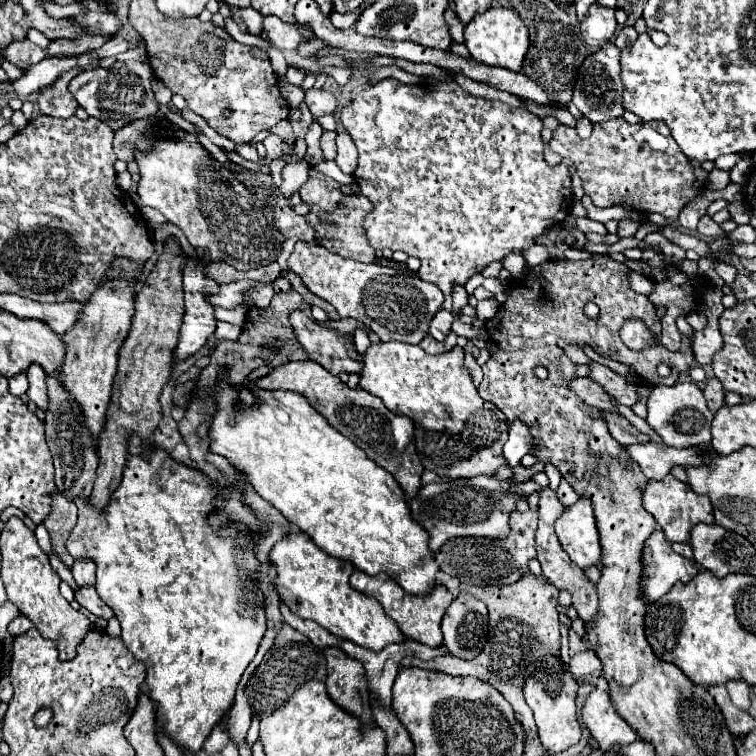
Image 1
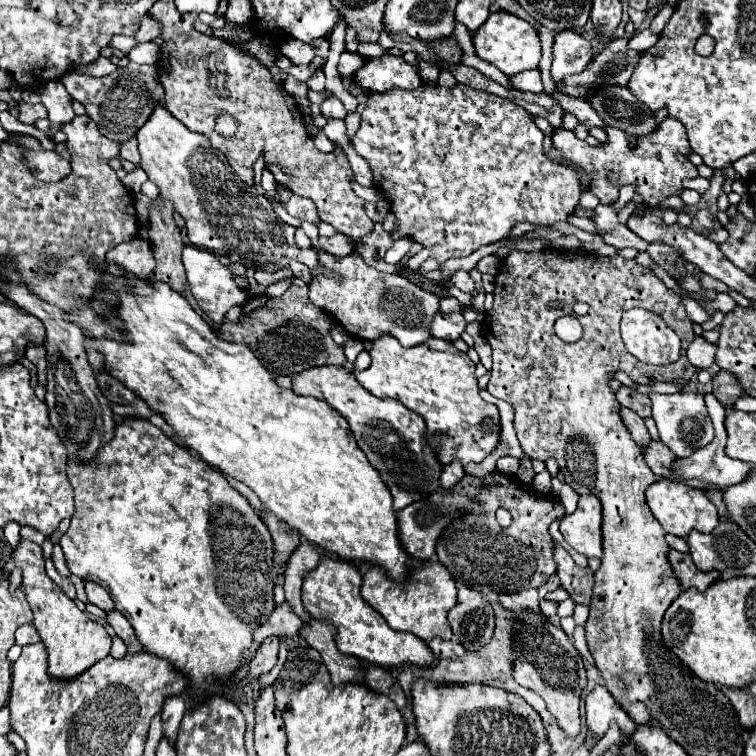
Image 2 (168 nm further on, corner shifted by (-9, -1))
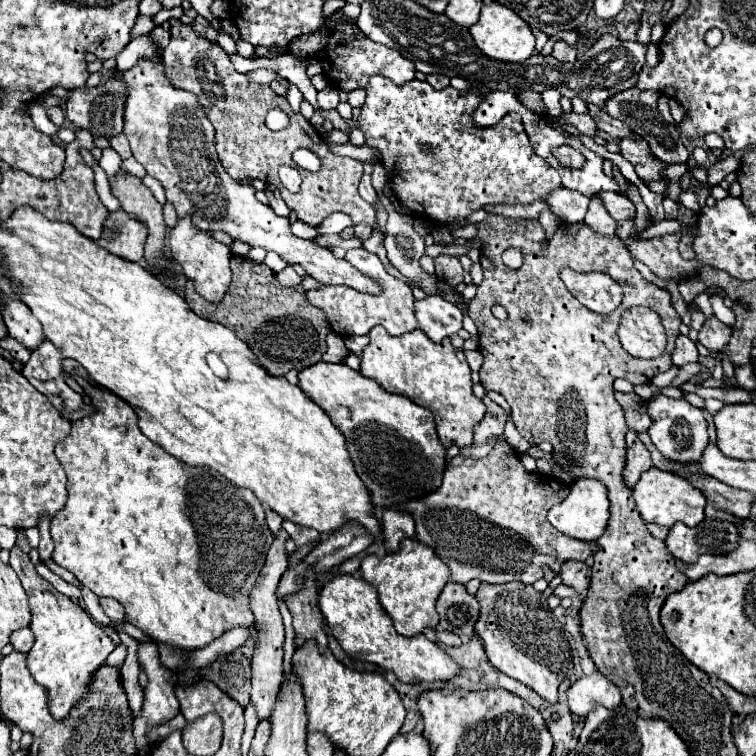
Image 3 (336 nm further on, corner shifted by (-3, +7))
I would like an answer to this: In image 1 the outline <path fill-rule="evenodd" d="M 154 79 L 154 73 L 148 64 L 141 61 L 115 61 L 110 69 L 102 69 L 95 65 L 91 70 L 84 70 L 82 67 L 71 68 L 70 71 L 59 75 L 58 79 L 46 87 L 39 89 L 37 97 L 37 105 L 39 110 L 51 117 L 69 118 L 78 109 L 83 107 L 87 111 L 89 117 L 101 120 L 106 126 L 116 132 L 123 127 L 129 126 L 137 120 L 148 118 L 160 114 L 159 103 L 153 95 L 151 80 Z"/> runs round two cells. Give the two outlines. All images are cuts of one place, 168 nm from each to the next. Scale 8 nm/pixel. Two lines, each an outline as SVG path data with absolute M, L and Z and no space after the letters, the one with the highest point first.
M115 61L110 69L102 69L95 65L91 70L84 70L76 75L69 82L68 89L73 98L77 101L78 106L83 107L87 111L89 117L101 120L106 126L116 132L123 127L129 126L137 120L148 118L160 114L159 103L153 95L151 80L154 79L154 73L148 64L141 61Z
M71 68L70 71L59 75L58 79L46 87L39 89L37 105L39 110L51 117L69 118L78 109L78 103L69 92L68 85L73 77L82 73L84 68Z

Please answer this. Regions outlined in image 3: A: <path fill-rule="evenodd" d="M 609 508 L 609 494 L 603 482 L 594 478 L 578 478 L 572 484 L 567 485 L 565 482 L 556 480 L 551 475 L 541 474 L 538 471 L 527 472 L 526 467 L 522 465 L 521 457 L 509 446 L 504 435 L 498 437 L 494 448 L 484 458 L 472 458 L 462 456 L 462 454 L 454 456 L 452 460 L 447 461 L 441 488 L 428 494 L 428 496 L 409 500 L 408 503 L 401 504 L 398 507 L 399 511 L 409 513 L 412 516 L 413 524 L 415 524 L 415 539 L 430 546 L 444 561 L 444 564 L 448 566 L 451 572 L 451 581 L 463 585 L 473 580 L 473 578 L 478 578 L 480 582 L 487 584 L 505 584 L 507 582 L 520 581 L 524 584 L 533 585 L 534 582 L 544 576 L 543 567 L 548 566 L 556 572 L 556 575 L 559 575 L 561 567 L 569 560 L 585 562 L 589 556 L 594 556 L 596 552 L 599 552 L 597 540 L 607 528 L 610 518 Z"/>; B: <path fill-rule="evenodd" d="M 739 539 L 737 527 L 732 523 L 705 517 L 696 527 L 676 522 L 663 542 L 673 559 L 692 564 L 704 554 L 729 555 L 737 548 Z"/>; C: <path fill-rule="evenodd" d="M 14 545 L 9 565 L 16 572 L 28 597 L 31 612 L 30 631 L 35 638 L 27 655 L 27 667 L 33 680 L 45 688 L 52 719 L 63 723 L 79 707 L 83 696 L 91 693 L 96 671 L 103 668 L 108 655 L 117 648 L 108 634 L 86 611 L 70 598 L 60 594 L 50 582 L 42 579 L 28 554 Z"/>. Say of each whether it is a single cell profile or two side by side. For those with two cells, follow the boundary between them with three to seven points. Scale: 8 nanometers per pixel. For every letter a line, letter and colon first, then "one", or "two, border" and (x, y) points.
A: two, border (569, 485), (568, 493), (546, 513), (546, 519), (561, 533), (570, 537), (596, 542)
B: one
C: one

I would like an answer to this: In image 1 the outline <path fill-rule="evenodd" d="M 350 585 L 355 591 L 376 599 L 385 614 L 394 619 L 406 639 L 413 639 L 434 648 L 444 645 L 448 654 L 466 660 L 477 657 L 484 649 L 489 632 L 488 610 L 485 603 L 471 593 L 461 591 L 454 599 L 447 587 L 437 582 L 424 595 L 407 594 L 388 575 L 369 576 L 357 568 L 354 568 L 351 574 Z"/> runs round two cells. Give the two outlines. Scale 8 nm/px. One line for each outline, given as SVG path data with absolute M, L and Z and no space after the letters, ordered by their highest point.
M354 568L351 574L350 585L355 591L376 599L383 607L385 614L394 619L394 623L398 625L399 630L401 630L406 639L413 639L413 641L419 641L419 643L424 643L428 647L434 648L444 645L444 637L440 625L443 620L443 614L454 599L454 596L449 593L445 585L437 582L426 594L412 595L407 594L386 574L369 576L364 571L357 570L357 568Z
M461 591L443 614L440 628L448 654L471 660L481 653L488 639L487 607L471 593Z

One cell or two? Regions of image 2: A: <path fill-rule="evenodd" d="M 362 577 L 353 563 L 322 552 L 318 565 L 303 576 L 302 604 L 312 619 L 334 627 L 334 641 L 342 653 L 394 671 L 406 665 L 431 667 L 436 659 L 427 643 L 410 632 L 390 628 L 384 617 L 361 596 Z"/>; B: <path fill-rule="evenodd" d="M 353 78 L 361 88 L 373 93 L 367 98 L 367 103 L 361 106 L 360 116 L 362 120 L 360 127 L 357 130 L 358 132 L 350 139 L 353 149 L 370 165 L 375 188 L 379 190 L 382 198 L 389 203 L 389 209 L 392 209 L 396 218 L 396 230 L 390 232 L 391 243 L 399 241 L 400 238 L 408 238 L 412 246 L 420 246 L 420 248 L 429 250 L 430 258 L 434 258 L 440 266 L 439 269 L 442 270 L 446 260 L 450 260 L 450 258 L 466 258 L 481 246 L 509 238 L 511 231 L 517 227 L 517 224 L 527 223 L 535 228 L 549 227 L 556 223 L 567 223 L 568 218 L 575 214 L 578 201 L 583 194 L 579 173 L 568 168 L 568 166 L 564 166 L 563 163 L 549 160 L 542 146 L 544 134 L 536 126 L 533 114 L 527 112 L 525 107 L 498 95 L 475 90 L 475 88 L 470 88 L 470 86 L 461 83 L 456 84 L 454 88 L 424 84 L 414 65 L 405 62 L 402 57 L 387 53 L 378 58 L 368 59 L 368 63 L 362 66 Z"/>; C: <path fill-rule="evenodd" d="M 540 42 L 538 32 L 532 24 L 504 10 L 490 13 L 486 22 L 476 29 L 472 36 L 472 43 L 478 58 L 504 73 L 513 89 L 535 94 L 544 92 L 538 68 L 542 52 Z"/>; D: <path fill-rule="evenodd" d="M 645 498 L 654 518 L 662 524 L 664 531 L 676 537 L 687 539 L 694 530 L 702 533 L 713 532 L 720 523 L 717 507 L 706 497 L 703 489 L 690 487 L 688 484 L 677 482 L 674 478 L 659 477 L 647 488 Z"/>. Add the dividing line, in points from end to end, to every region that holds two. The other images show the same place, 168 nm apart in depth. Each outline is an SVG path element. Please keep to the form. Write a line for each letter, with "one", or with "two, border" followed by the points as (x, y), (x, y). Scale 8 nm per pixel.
A: one
B: two, border (423, 83), (412, 89), (392, 87), (385, 91), (375, 91), (373, 93)
C: two, border (537, 68), (518, 71), (508, 77)
D: one

